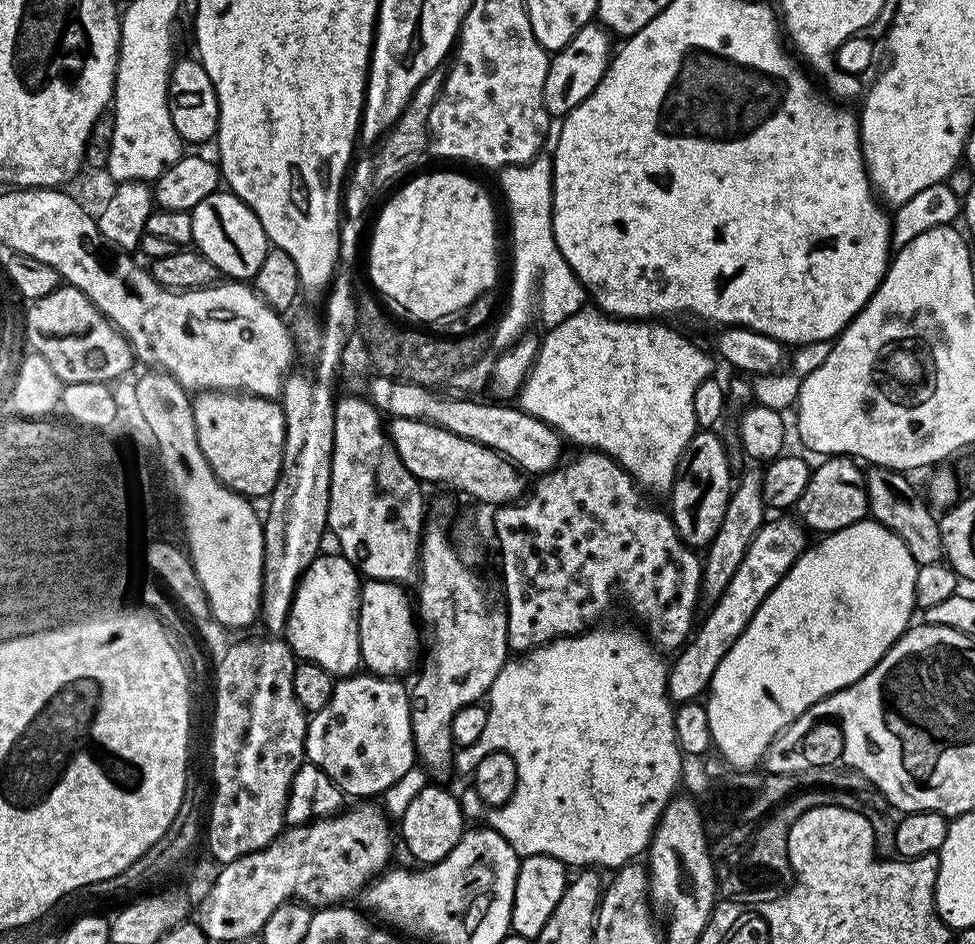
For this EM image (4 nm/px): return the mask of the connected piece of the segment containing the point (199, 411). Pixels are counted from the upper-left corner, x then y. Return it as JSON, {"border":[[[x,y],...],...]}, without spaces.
{"border":[[[209,390],[199,393],[193,399],[192,413],[194,426],[198,434],[198,446],[202,446],[202,454],[214,470],[214,474],[232,492],[249,498],[267,498],[271,496],[274,486],[282,470],[284,439],[286,438],[286,422],[283,407],[275,399],[267,396],[237,394],[236,392],[217,392]]]}

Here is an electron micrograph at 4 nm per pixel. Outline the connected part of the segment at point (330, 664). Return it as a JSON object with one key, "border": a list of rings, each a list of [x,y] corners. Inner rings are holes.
{"border":[[[321,554],[305,570],[296,586],[286,625],[288,645],[300,660],[314,662],[337,678],[351,676],[361,667],[358,634],[361,583],[356,567],[339,554]]]}

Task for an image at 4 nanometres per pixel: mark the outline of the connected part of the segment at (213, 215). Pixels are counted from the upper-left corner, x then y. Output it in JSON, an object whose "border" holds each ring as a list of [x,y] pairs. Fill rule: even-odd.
{"border":[[[217,190],[202,198],[202,202],[198,202],[191,213],[194,226],[192,244],[195,251],[210,258],[221,277],[236,282],[248,282],[255,278],[258,266],[262,266],[262,258],[266,258],[270,245],[268,236],[262,230],[262,222],[258,222],[250,206],[242,203],[232,192]]]}

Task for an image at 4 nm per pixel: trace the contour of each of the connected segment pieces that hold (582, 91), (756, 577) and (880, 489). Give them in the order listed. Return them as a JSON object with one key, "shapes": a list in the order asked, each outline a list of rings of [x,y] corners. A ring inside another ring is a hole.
{"shapes":[[[[593,22],[578,30],[568,45],[551,57],[544,87],[544,105],[549,117],[567,116],[600,85],[600,79],[604,77],[608,62],[614,55],[614,44],[611,42],[609,33],[599,23]]],[[[780,514],[777,520],[765,519],[763,526],[754,534],[738,570],[734,570],[734,578],[726,586],[726,590],[711,605],[708,617],[695,625],[690,639],[679,649],[676,661],[671,661],[668,669],[668,699],[679,706],[699,701],[707,693],[712,684],[714,670],[718,670],[718,662],[726,658],[730,646],[746,630],[750,618],[762,606],[762,602],[778,586],[778,582],[794,566],[796,559],[809,547],[810,536],[799,519],[788,514]]],[[[876,465],[869,467],[865,471],[869,515],[902,538],[918,566],[937,564],[943,555],[939,519],[930,512],[931,507],[921,497],[919,499],[913,495],[914,488],[908,479],[895,469]]]]}

